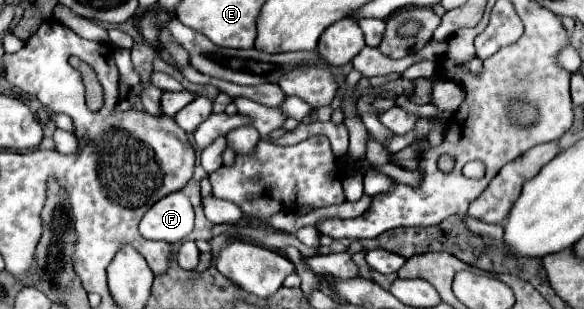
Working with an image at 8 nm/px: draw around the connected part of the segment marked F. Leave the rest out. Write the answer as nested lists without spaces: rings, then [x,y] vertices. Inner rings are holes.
[[[182,191],[154,203],[140,221],[140,235],[144,239],[178,243],[194,229],[194,209]]]

